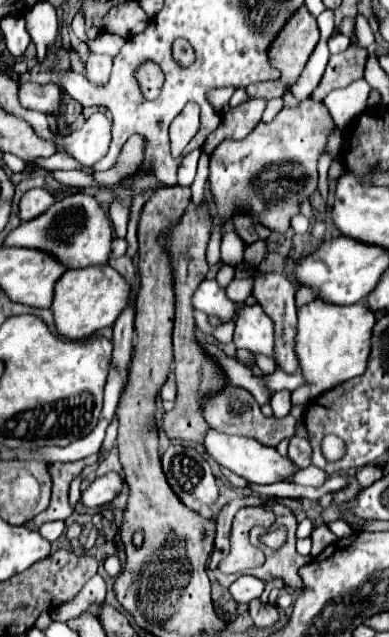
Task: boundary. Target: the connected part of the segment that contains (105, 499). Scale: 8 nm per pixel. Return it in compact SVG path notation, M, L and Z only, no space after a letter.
M107 473L103 477L93 479L87 489L81 493L81 505L87 509L99 509L111 503L123 487L123 479L117 473Z

